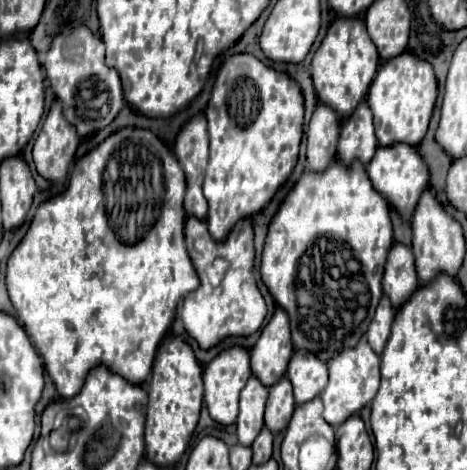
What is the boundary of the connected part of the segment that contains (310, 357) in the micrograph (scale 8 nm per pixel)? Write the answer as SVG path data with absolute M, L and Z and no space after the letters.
M296 351L288 363L286 377L294 387L294 399L298 405L314 399L326 387L328 367L314 353Z

